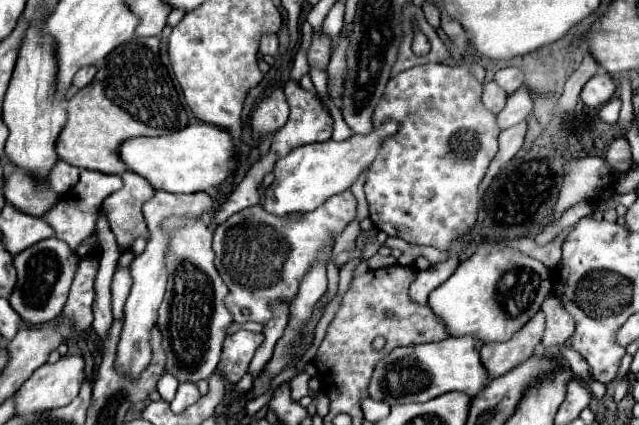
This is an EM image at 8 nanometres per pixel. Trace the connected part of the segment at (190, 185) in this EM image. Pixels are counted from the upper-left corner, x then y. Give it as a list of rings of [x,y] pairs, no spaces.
[[[197,122],[171,136],[131,138],[121,144],[119,152],[127,168],[147,178],[155,190],[173,194],[195,194],[217,188],[235,174],[239,162],[235,160],[233,146],[235,144],[229,132],[205,122]]]

